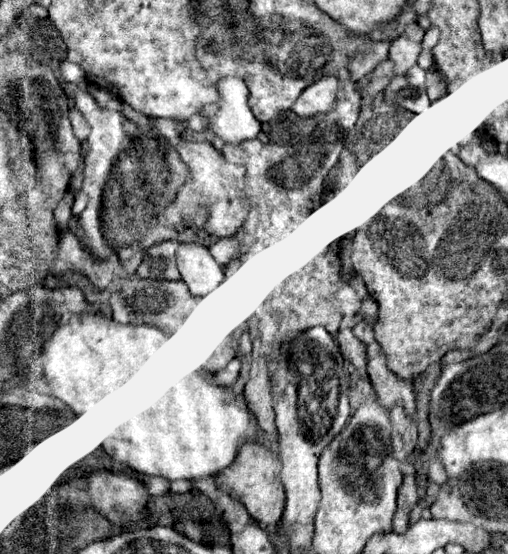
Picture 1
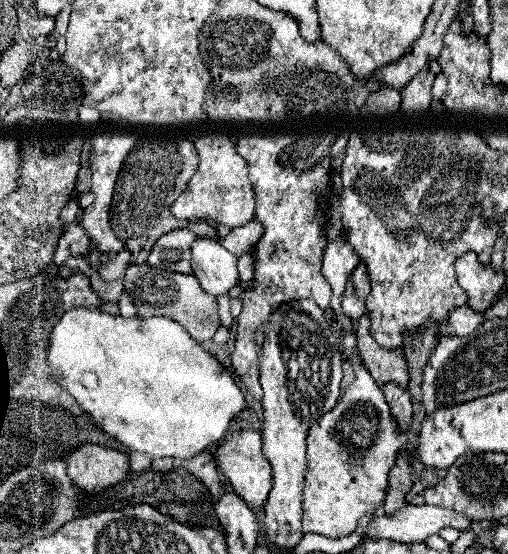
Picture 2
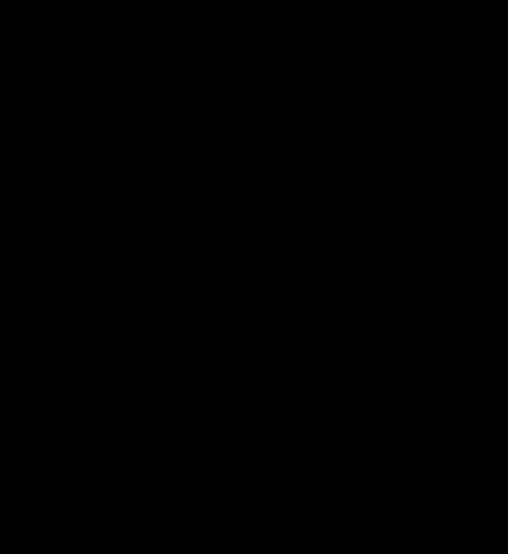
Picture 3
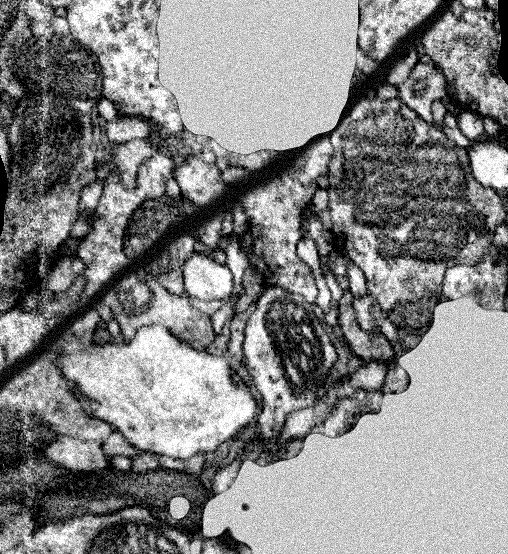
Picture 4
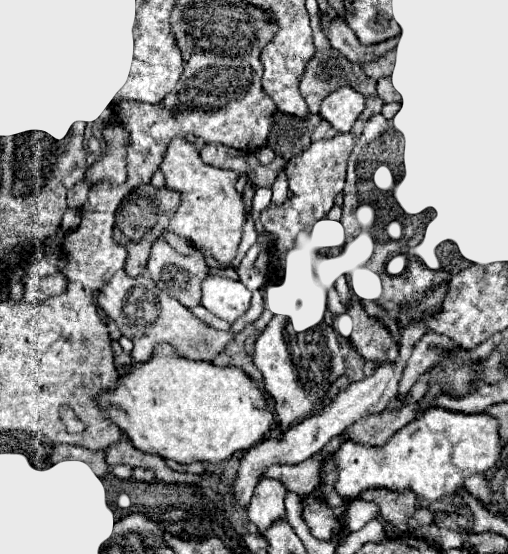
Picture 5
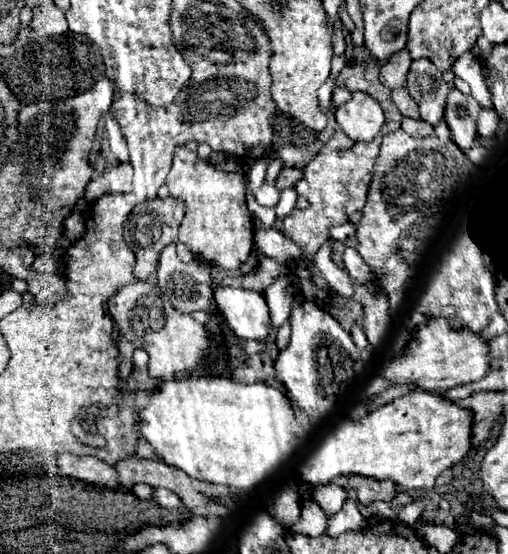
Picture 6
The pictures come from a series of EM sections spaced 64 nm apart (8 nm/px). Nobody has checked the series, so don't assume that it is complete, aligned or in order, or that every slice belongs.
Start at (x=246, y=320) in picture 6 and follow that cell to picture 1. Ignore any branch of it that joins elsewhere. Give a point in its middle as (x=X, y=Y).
(x=201, y=274)

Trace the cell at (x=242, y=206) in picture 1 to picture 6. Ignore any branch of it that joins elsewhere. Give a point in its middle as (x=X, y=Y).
(x=218, y=228)

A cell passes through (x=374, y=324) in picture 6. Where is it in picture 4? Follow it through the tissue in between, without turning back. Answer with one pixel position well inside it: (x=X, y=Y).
(x=377, y=348)

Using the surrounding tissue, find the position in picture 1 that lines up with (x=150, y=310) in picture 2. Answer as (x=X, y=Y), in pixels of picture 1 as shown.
(x=141, y=318)

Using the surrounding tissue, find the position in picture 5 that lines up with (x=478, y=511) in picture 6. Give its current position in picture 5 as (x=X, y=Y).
(x=497, y=526)

